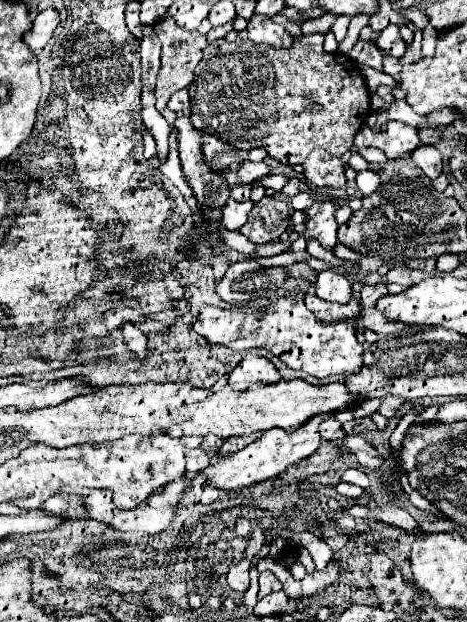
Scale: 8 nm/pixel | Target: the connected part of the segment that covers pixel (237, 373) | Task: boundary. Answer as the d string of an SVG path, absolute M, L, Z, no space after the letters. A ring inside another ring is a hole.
M246 357L229 375L228 383L237 385L236 391L245 391L250 383L280 381L278 369L264 357Z

